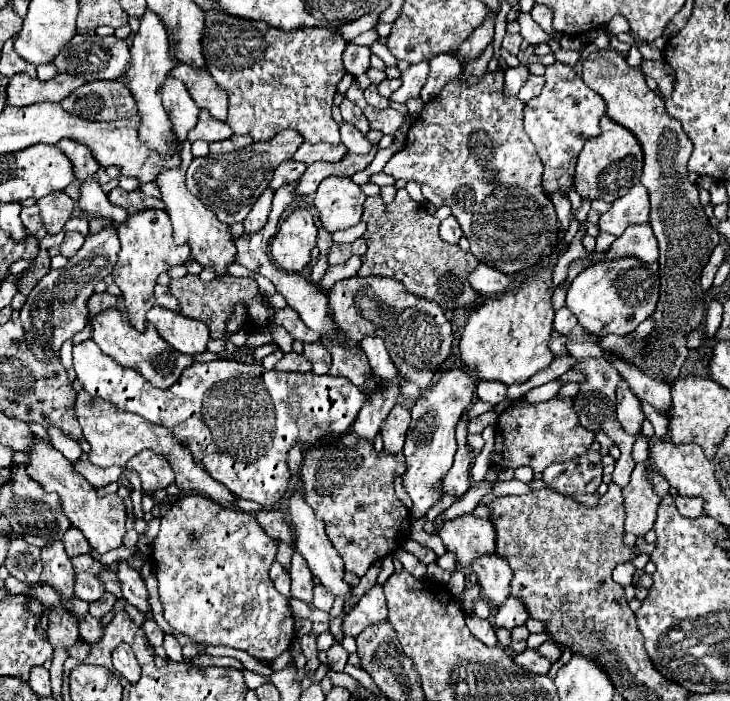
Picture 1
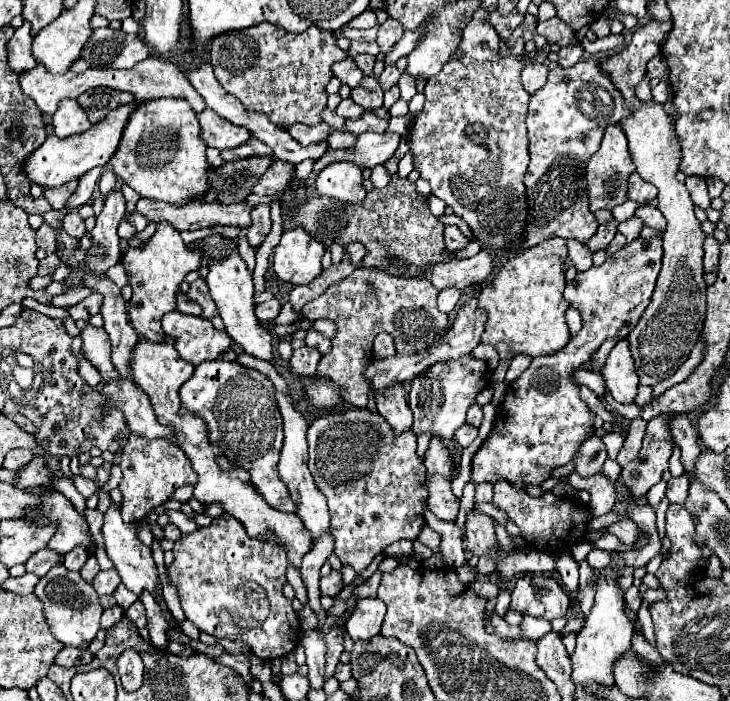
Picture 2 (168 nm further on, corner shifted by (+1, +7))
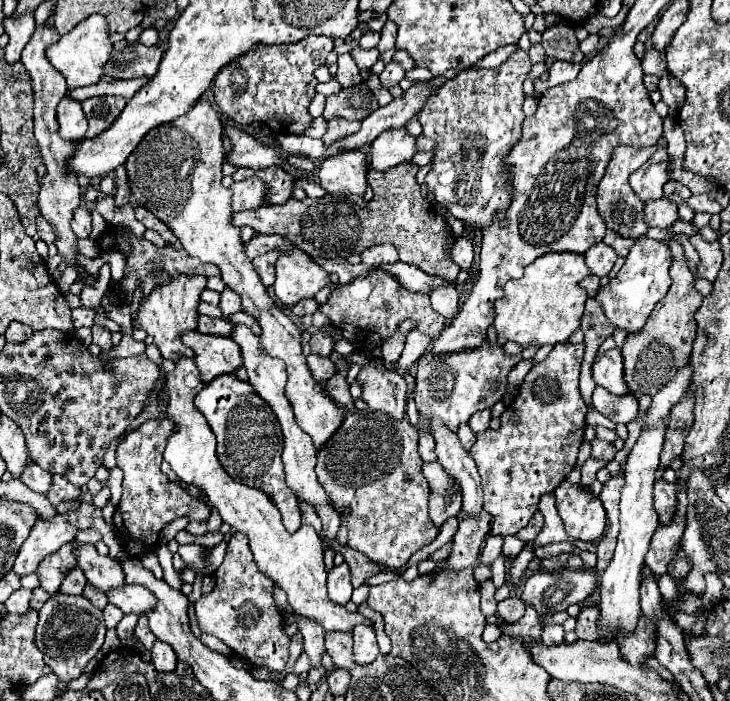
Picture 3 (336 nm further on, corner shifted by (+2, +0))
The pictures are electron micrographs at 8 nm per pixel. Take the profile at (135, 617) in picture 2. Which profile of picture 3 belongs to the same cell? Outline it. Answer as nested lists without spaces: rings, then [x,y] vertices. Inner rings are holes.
[[[139,618],[135,636],[137,636],[137,640],[145,646],[145,650],[151,650],[151,648],[153,648],[153,644],[155,644],[155,634],[149,630],[149,626],[147,626],[147,618]]]

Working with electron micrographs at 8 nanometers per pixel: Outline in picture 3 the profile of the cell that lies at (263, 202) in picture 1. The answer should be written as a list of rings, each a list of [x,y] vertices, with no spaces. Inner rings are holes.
[[[273,250],[273,254],[263,254],[261,258],[253,260],[253,266],[259,272],[259,276],[261,276],[261,280],[267,288],[273,286],[273,282],[275,282],[275,262],[277,262],[277,258],[279,258],[279,254]]]

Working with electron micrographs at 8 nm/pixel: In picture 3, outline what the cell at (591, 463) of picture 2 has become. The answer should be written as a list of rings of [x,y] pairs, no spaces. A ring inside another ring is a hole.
[[[595,438],[593,442],[591,442],[591,446],[593,446],[593,458],[599,458],[599,460],[605,460],[605,462],[609,462],[609,460],[613,460],[613,456],[615,456],[615,446],[611,444],[611,442],[605,442],[605,440],[601,440],[601,438]]]

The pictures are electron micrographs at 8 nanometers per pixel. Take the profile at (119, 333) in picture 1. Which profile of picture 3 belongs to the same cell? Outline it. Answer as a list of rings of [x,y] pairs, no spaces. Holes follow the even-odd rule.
[[[181,358],[175,364],[175,370],[169,374],[169,380],[163,382],[169,394],[167,416],[177,422],[177,432],[169,436],[167,448],[163,452],[165,462],[173,468],[173,472],[187,484],[199,486],[209,502],[219,510],[225,524],[233,530],[249,534],[249,546],[253,550],[255,562],[265,576],[277,582],[289,598],[289,606],[307,618],[313,618],[325,630],[341,630],[351,634],[355,624],[367,622],[373,626],[371,620],[365,620],[361,614],[349,614],[345,606],[339,606],[329,600],[327,596],[327,570],[323,564],[323,546],[321,538],[311,526],[301,526],[295,534],[289,534],[283,528],[281,514],[277,506],[259,490],[243,486],[229,478],[225,470],[219,466],[215,456],[215,438],[205,420],[205,416],[193,406],[195,396],[203,390],[203,380],[199,376],[199,368],[191,358]]]

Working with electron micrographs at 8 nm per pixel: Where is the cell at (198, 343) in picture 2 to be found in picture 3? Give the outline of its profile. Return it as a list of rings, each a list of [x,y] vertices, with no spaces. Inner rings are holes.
[[[191,330],[189,334],[183,334],[181,340],[195,352],[195,364],[205,384],[217,376],[233,374],[243,366],[241,348],[231,338],[213,338]]]

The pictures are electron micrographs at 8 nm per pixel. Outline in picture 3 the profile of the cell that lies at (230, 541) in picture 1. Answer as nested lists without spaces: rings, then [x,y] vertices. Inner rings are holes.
[[[235,532],[231,536],[227,556],[215,570],[215,590],[197,600],[195,614],[201,632],[215,634],[237,656],[247,658],[253,666],[265,666],[277,672],[285,668],[289,658],[289,638],[281,628],[281,612],[273,602],[273,580],[265,578],[257,568],[245,534]]]

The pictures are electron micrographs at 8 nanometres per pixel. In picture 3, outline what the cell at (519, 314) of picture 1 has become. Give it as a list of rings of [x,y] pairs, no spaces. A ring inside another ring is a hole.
[[[549,252],[525,266],[525,274],[519,280],[505,284],[505,296],[495,302],[495,330],[499,336],[517,342],[527,348],[533,340],[543,344],[567,342],[567,338],[579,328],[585,310],[587,292],[579,286],[583,278],[591,276],[583,254],[573,252]]]

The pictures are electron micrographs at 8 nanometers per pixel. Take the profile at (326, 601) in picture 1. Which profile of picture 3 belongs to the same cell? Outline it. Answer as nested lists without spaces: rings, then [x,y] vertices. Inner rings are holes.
[[[343,562],[341,566],[335,566],[329,572],[327,578],[327,590],[329,590],[329,598],[337,604],[347,604],[351,600],[351,570],[347,566],[347,562]]]

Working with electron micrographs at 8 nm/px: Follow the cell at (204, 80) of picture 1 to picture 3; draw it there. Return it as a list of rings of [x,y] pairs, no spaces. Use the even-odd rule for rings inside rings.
[[[133,78],[133,80],[113,80],[113,82],[99,82],[97,86],[83,86],[69,90],[67,94],[71,98],[87,100],[91,96],[123,96],[127,100],[133,98],[133,94],[143,88],[149,82],[149,78]]]

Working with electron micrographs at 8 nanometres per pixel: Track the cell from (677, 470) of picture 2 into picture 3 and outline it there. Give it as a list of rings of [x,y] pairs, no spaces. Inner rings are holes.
[[[676,458],[671,464],[672,468],[677,476],[677,514],[673,518],[673,522],[669,526],[659,526],[653,540],[651,540],[651,548],[647,552],[647,558],[645,558],[645,564],[653,570],[653,574],[661,576],[661,574],[667,574],[667,566],[669,562],[675,558],[675,550],[679,546],[679,540],[683,536],[683,530],[685,530],[685,508],[687,508],[687,494],[686,487],[683,482],[678,478],[682,459]]]

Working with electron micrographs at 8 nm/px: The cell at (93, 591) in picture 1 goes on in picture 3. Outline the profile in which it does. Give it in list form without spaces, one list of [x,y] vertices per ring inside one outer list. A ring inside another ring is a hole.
[[[125,584],[117,590],[113,590],[113,594],[107,594],[107,598],[111,604],[121,608],[125,614],[133,612],[137,616],[145,616],[157,604],[157,598],[153,594],[149,594],[149,590],[145,586],[139,586],[139,584]]]

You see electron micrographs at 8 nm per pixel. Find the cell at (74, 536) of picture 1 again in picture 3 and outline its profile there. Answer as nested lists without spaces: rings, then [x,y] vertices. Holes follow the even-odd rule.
[[[71,570],[67,574],[67,578],[63,580],[63,584],[61,584],[59,590],[61,590],[61,594],[75,594],[75,596],[79,596],[83,592],[85,584],[87,584],[85,574],[81,570]]]

